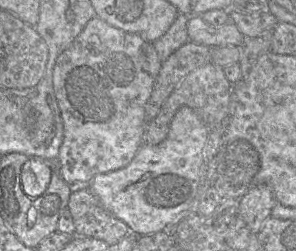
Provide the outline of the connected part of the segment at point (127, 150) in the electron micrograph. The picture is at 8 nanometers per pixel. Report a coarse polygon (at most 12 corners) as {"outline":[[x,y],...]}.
{"outline":[[98,17],[56,59],[56,159],[86,188],[144,144],[153,43]]}

